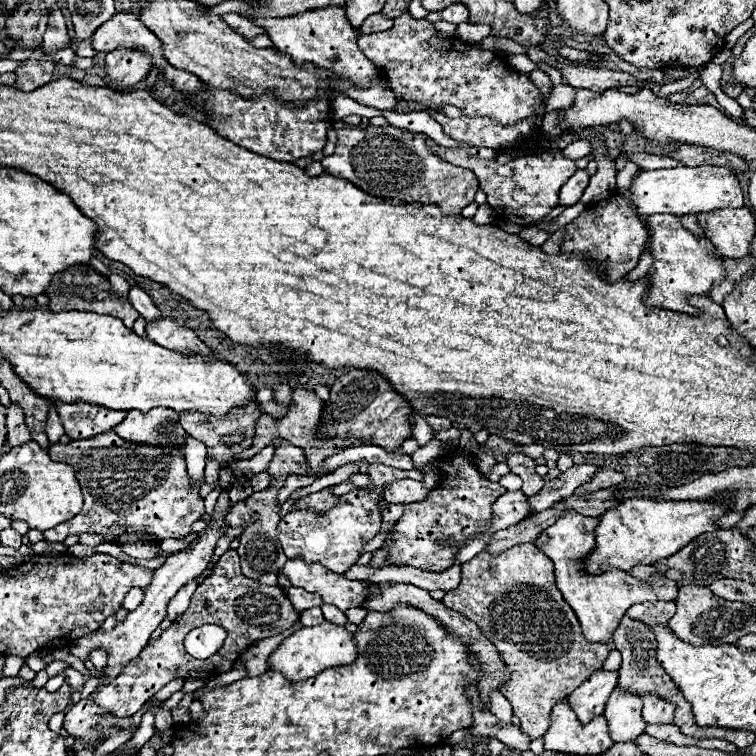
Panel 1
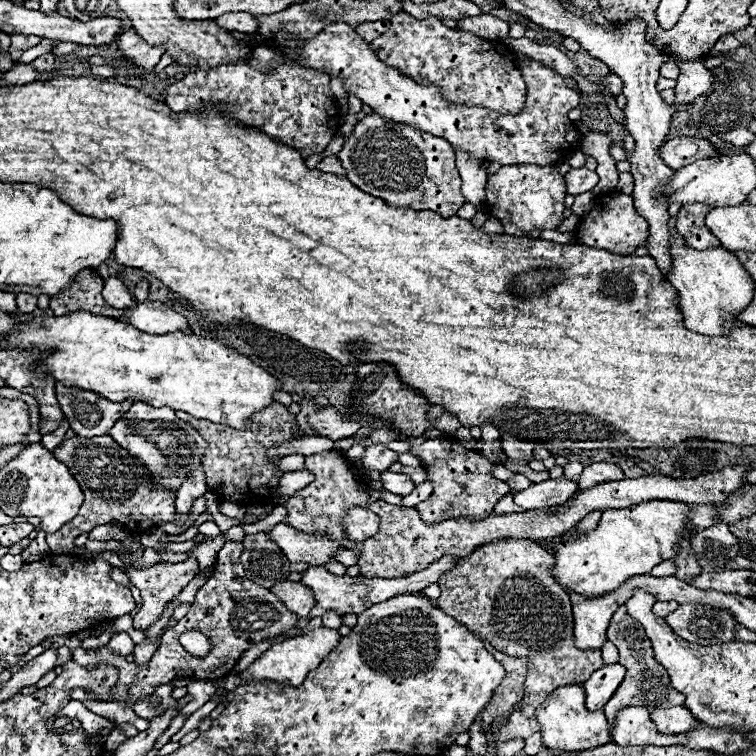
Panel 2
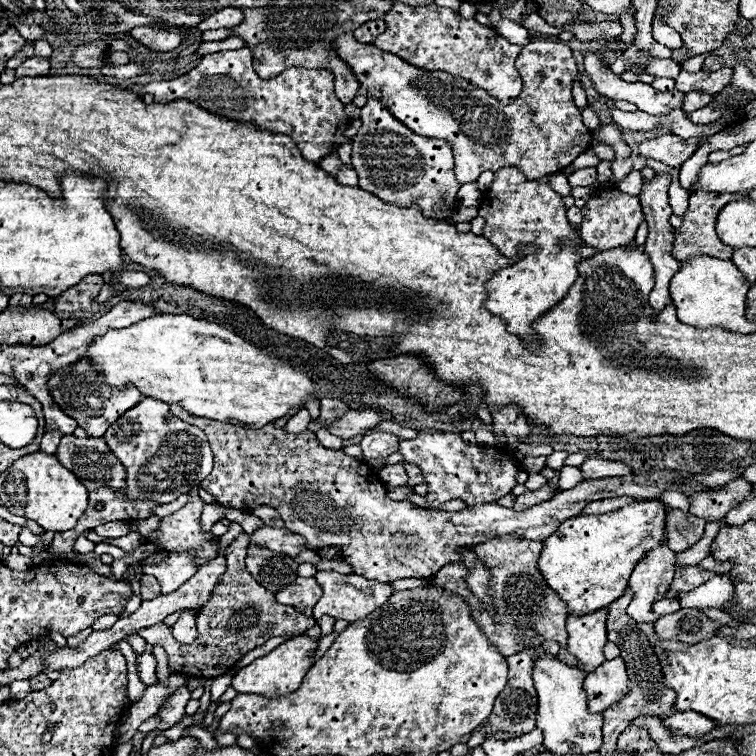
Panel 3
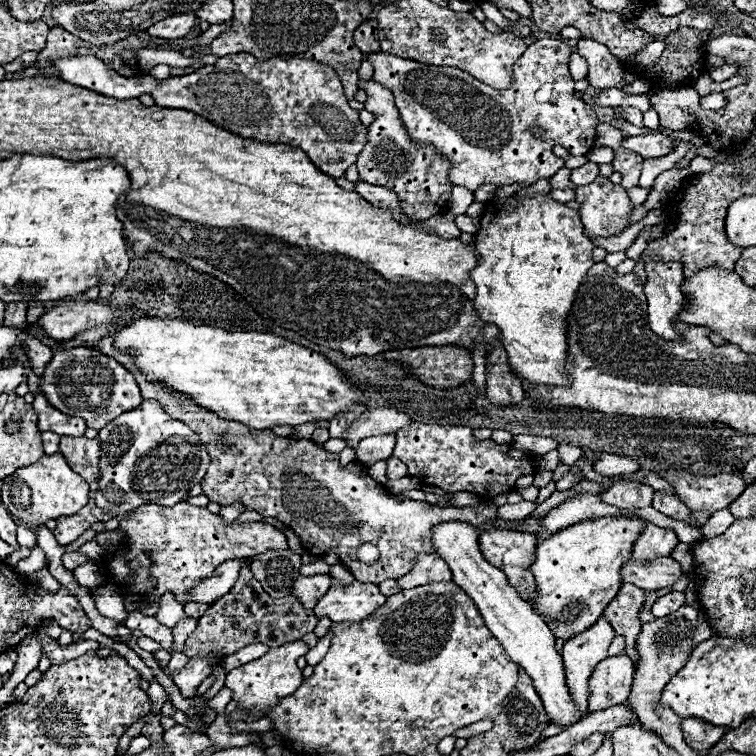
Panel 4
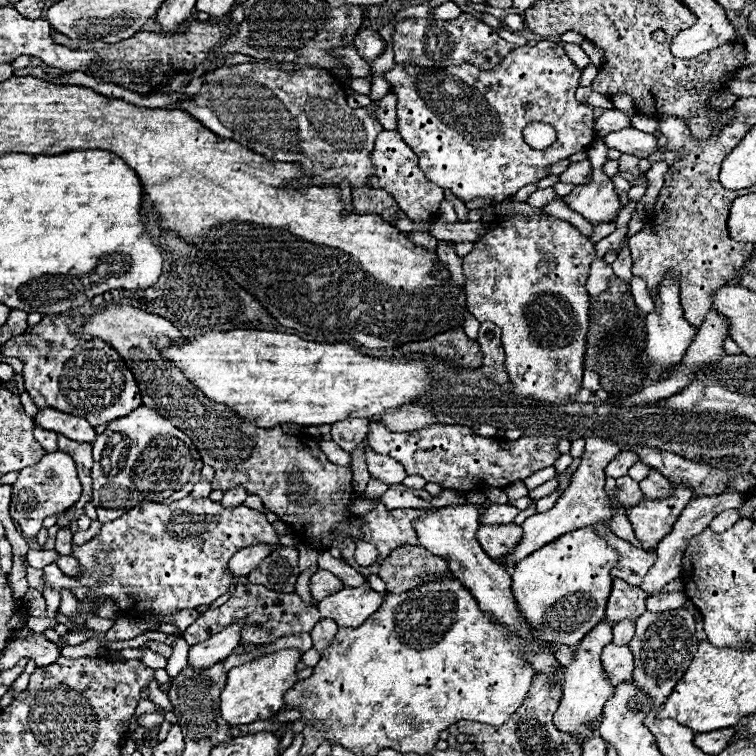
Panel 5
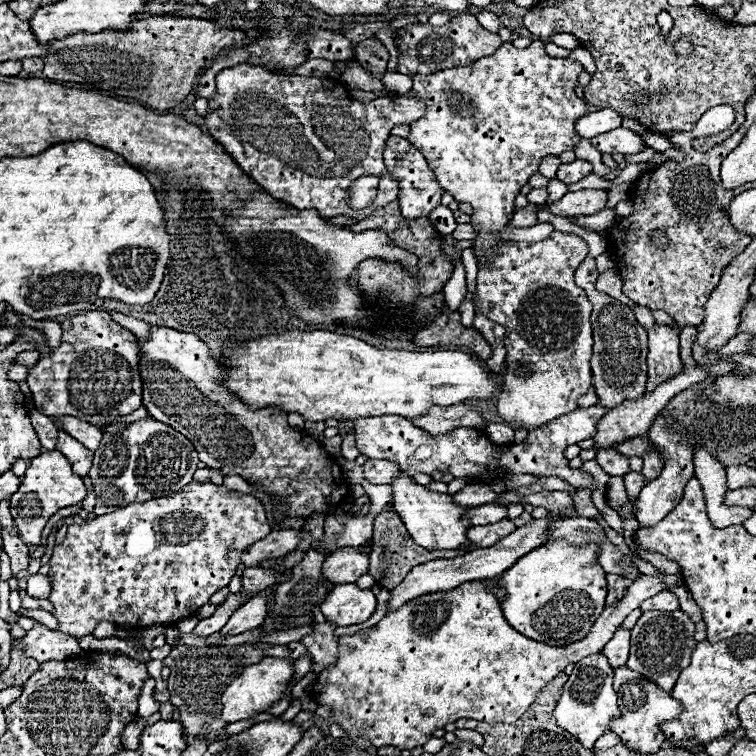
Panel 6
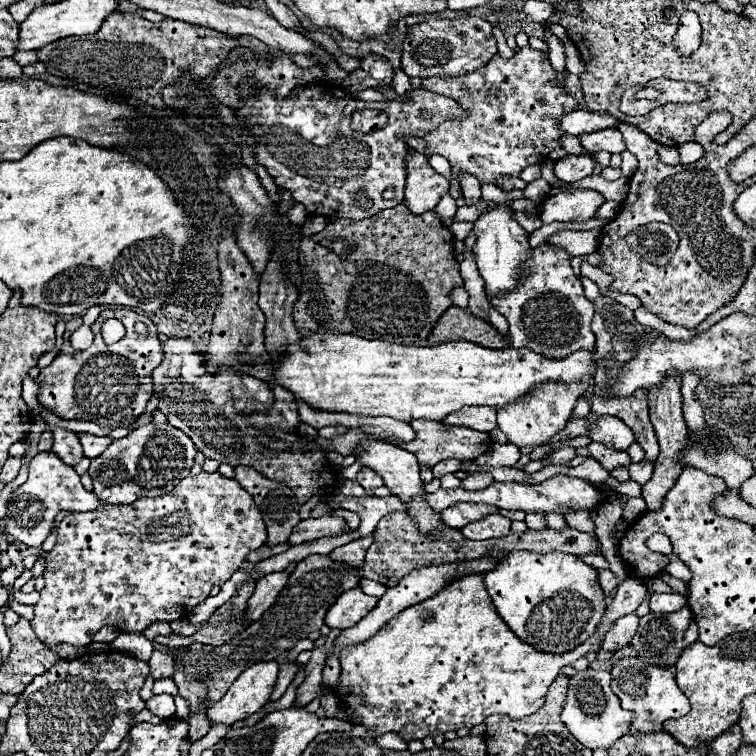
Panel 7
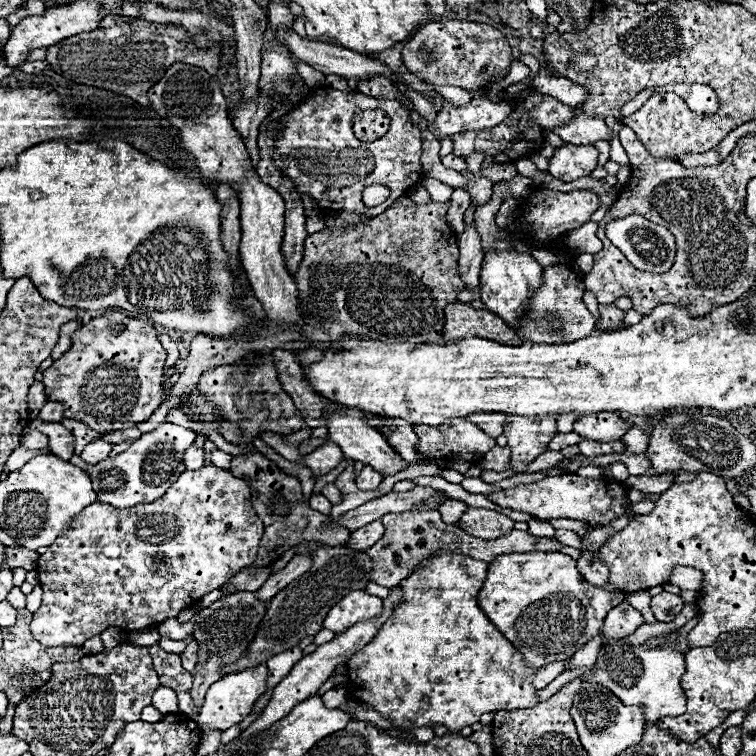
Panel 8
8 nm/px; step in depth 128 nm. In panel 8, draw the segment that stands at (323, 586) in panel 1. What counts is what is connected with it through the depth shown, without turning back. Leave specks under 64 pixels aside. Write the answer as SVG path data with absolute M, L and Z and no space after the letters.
M354 590L352 594L344 596L336 606L330 608L328 616L324 618L324 628L332 632L340 632L352 622L360 622L364 618L376 618L382 610L382 598L366 594L366 590Z

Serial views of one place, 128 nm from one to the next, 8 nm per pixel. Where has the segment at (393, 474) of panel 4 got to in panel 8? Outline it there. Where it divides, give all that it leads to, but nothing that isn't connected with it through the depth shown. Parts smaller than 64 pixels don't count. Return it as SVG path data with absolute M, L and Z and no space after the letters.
M364 466L362 472L360 472L360 476L356 478L356 486L360 490L376 490L382 480L384 480L384 476L380 472L372 470L370 466Z

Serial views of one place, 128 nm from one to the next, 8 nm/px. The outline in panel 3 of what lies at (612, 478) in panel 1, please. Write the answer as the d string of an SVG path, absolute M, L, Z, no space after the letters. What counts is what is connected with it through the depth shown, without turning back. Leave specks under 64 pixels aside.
M588 458L580 466L580 470L586 482L592 478L610 478L612 474L632 474L632 470L626 464L614 460L600 460L600 458Z

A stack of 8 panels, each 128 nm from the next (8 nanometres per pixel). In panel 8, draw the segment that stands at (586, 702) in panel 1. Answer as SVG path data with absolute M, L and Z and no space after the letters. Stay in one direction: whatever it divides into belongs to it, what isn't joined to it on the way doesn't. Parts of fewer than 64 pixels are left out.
M622 602L620 606L608 612L602 634L606 640L620 640L630 636L640 624L644 624L642 614L636 608L632 608L628 602Z

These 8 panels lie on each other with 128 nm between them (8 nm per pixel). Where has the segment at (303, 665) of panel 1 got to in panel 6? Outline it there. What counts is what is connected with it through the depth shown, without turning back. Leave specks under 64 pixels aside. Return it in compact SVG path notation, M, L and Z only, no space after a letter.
M264 658L258 664L246 666L222 694L222 718L226 722L238 722L268 712L282 698L292 674L294 664L288 658Z

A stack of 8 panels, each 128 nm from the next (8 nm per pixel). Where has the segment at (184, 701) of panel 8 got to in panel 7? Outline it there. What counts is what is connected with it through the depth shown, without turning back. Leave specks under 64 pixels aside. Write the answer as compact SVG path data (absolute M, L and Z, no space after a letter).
M158 678L158 680L154 680L152 692L154 692L154 694L172 694L172 696L178 694L176 688L174 688L172 678Z

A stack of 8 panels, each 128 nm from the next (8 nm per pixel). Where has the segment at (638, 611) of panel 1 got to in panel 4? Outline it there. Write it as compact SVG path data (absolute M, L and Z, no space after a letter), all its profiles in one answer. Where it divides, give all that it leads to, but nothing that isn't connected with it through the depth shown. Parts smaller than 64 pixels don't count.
M672 592L672 594L666 594L666 596L660 596L654 606L652 606L652 614L656 618L662 618L662 616L668 616L672 612L676 612L680 606L684 606L684 592Z

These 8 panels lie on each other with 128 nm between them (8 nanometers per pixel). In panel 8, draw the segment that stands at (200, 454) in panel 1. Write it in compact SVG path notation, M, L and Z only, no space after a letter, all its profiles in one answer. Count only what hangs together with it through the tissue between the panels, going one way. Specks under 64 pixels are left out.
M216 466L186 470L164 496L148 504L120 510L104 502L94 502L72 518L70 528L38 560L44 594L42 606L32 614L32 636L48 648L82 646L110 626L138 632L176 618L180 610L196 604L204 594L220 588L230 576L254 564L262 534L264 524L252 508L248 482Z

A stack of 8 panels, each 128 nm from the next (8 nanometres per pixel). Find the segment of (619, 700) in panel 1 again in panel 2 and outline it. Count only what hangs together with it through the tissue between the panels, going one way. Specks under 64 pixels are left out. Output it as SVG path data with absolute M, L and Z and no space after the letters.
M626 706L616 714L616 728L612 730L612 740L616 744L654 744L654 746L681 745L686 742L684 733L662 735L652 720L648 718L648 710L644 706Z

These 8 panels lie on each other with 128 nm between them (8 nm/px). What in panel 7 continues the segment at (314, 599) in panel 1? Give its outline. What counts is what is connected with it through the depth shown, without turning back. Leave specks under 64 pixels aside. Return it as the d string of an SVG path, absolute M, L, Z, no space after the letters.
M366 536L366 538L358 538L346 546L336 548L334 552L330 552L330 558L336 562L344 562L346 566L354 568L354 570L362 570L364 566L364 558L366 558L366 550L368 546L374 542L374 536Z

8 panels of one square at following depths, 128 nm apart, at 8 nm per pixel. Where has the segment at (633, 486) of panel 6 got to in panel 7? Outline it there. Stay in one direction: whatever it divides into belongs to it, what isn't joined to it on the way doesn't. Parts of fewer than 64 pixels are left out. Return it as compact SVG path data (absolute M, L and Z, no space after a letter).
M640 462L640 464L630 464L630 466L628 466L630 480L632 480L632 482L638 482L640 486L642 486L644 482L648 482L648 478L652 476L652 470L654 470L654 466L648 464L648 462Z

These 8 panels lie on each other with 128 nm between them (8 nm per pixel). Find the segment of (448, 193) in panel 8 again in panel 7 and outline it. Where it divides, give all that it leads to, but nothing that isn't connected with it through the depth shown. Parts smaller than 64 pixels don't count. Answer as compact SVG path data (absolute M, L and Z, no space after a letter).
M446 194L446 196L440 200L440 204L434 208L436 216L440 218L442 226L446 226L446 228L454 222L454 214L456 214L456 210L458 210L458 206L456 206L454 198L450 198L450 194Z

